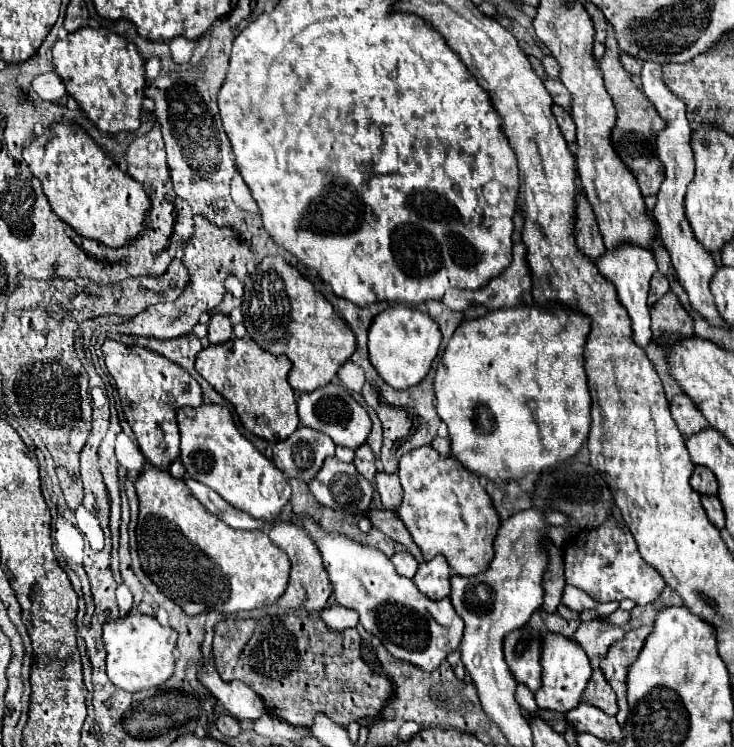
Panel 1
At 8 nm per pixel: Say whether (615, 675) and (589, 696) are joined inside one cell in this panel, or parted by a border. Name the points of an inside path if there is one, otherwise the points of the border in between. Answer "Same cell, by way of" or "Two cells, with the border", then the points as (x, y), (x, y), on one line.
Two cells, with the border (604, 675), (606, 681), (610, 684), (611, 690), (614, 690), (614, 693), (617, 695), (618, 714), (616, 716)

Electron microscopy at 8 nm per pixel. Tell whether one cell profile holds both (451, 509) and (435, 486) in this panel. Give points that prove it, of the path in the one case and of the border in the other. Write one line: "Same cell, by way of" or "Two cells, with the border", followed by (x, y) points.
Same cell, by way of (444, 504)

